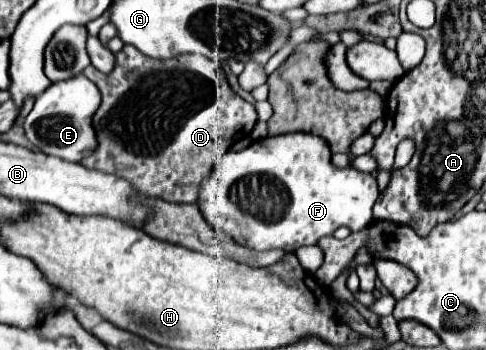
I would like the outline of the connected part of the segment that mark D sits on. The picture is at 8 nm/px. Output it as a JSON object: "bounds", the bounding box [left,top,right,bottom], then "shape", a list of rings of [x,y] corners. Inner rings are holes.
{"bounds":[81,45,257,203],"shape":[[[125,45],[115,55],[115,67],[109,75],[99,73],[93,65],[83,71],[99,87],[101,105],[93,115],[97,149],[85,157],[81,165],[119,173],[141,193],[157,199],[195,203],[203,183],[201,173],[209,173],[215,163],[209,159],[221,157],[235,141],[251,133],[257,123],[255,107],[233,93],[229,85],[215,85],[215,93],[211,93],[211,101],[207,101],[203,69],[213,65],[207,57],[187,53],[173,59],[159,59],[159,69],[135,77],[135,81],[127,85],[127,73],[131,73],[131,69],[147,69],[147,65],[151,65],[151,57]]]}

